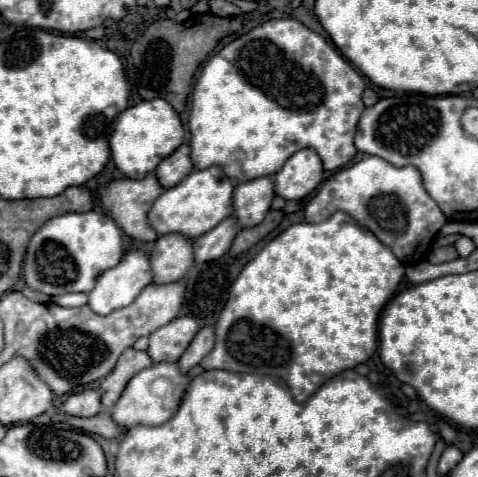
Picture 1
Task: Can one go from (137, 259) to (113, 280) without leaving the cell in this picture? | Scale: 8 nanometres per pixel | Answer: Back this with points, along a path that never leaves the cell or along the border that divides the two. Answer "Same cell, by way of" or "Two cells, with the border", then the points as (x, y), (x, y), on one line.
Same cell, by way of (112, 278)

